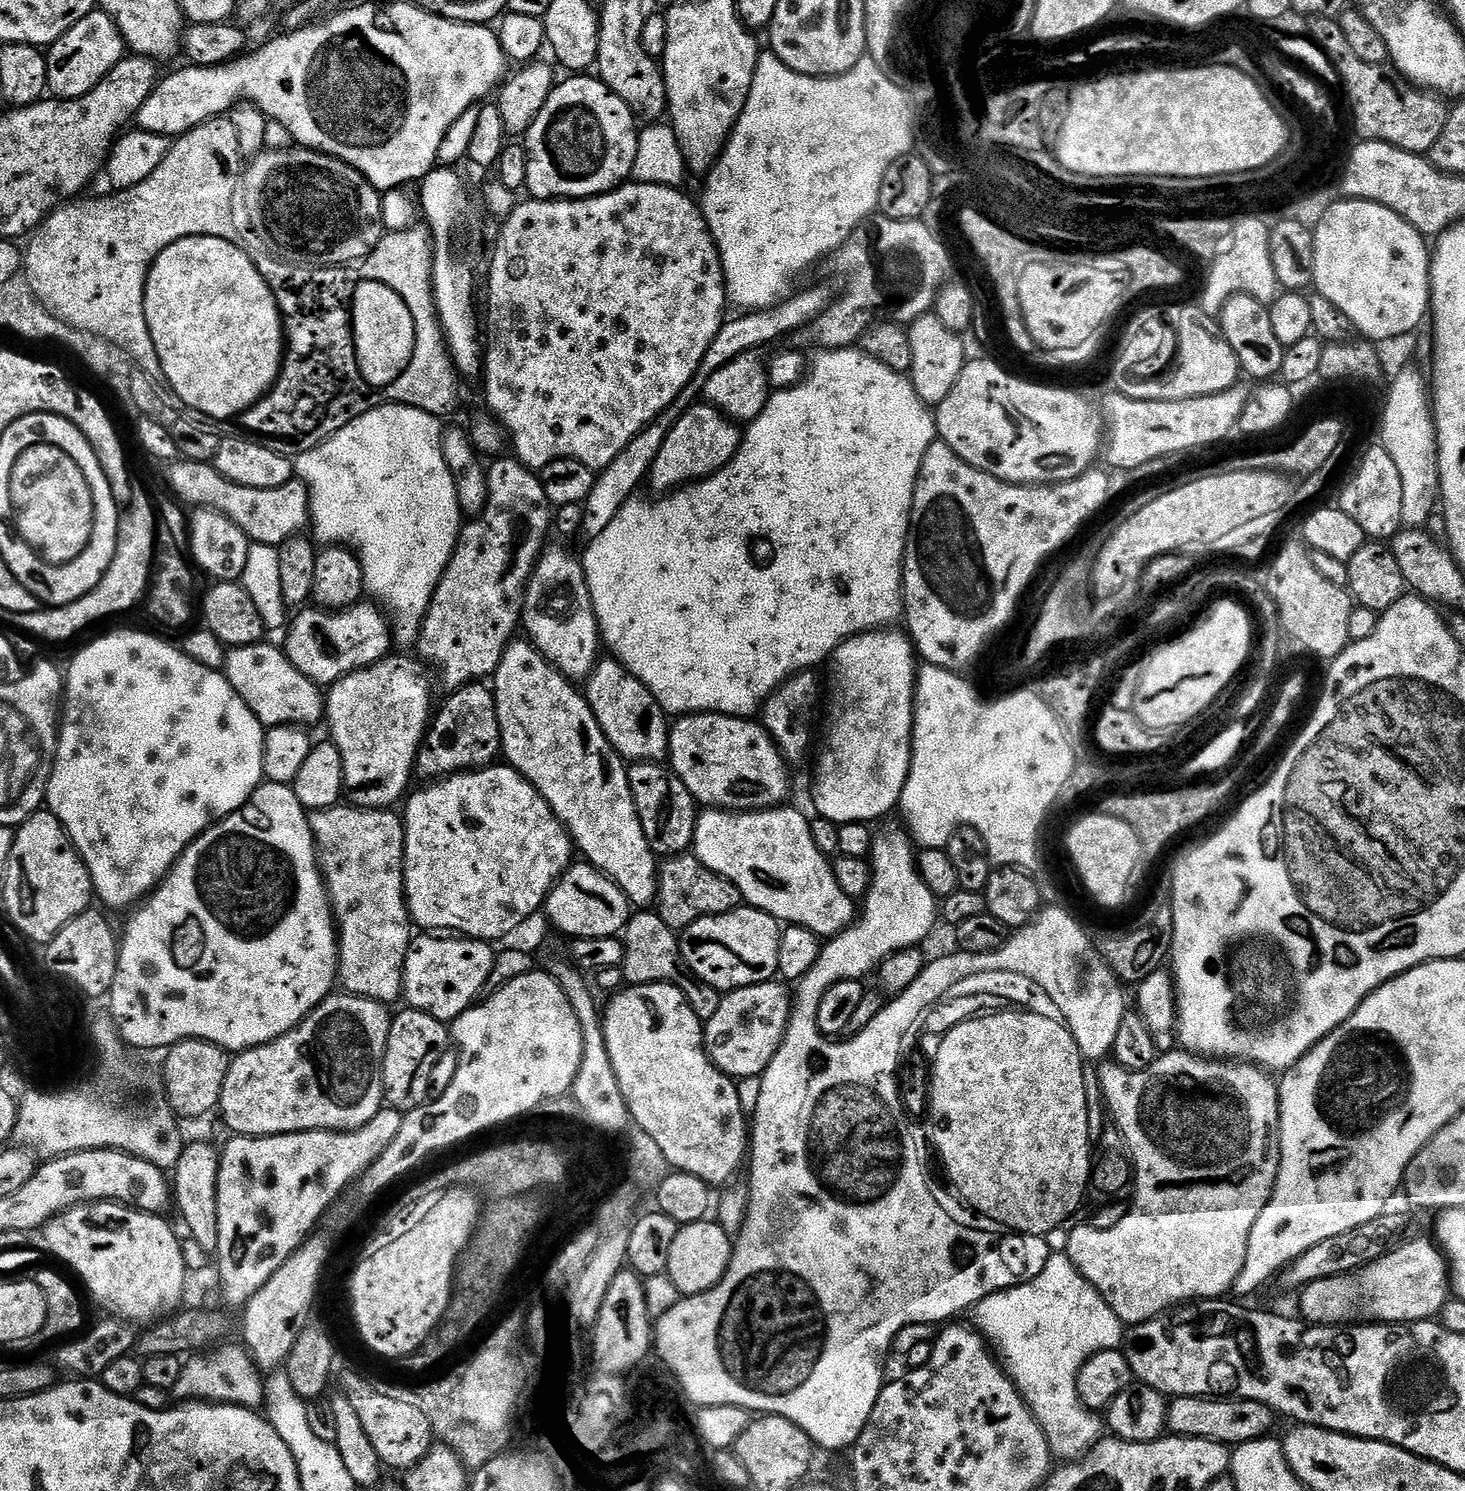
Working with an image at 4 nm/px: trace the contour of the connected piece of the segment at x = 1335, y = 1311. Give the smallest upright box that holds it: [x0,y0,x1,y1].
[1299,1244,1441,1326]

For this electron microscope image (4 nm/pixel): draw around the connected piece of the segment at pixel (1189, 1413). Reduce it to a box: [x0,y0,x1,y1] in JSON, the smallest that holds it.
[1170,1396,1269,1446]

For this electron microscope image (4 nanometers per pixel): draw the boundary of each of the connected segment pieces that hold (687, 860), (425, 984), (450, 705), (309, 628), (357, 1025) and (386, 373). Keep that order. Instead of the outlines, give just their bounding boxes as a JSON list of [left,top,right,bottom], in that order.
[[658,854,741,929],[403,934,498,1022],[414,682,501,778],[286,602,393,684],[219,994,394,1136],[353,278,418,390]]

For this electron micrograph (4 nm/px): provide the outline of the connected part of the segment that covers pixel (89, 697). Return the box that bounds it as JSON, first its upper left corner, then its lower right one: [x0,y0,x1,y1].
[46,632,265,908]

